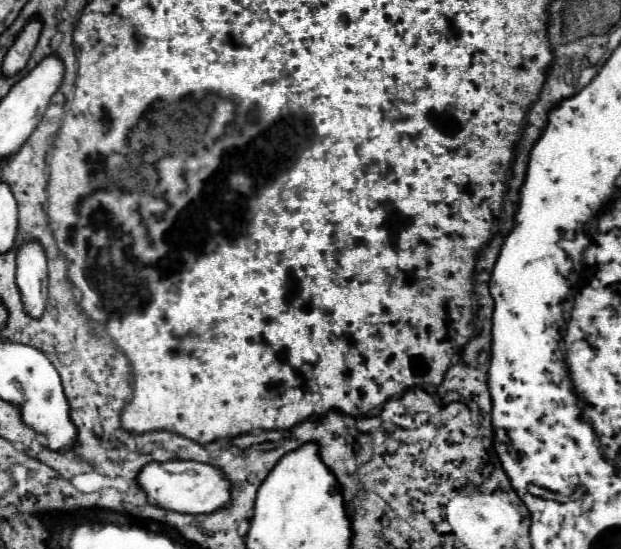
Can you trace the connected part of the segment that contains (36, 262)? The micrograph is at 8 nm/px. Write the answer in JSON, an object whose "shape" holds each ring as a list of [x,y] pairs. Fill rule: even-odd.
{"shape":[[[27,242],[17,252],[17,288],[27,316],[41,318],[47,308],[47,258],[37,242]]]}

